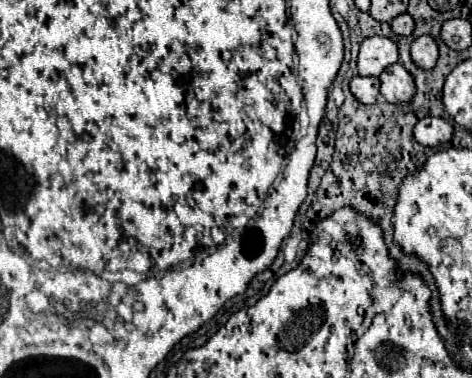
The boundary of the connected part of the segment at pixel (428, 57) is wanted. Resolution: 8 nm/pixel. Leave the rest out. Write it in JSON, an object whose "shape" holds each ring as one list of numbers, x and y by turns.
{"shape":[[419,36,411,44,411,60,423,70,433,68,435,62,437,62,437,44,435,44,435,40,431,36]]}

